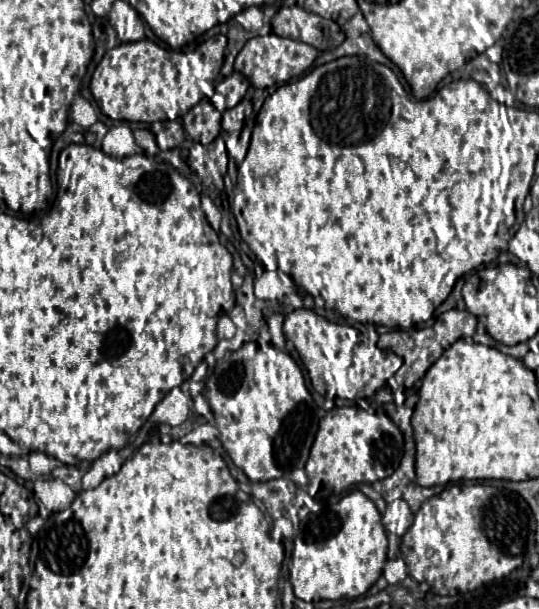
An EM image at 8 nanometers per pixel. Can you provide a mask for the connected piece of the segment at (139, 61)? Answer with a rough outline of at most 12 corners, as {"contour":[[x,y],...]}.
{"contour":[[222,34],[190,52],[109,49],[90,82],[111,119],[179,119],[213,95]]}

